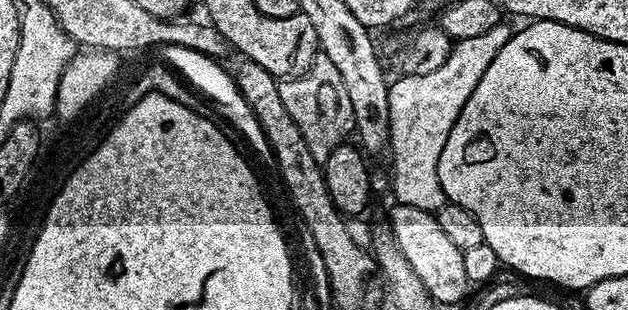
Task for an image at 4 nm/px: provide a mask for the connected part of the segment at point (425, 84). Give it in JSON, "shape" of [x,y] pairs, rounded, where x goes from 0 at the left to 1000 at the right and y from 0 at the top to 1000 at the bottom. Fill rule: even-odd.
{"shape":[[[799,71],[774,97],[756,123],[742,123],[721,139],[717,187],[689,226],[685,239],[670,245],[639,242],[637,258],[626,255],[618,277],[621,316],[621,445],[618,477],[624,490],[624,619],[640,658],[658,658],[672,677],[693,687],[710,652],[704,587],[697,587],[697,510],[704,510],[704,484],[710,471],[710,445],[717,445],[717,419],[723,419],[723,394],[729,394],[729,368],[736,368],[736,342],[755,303],[755,277],[768,265],[768,239],[774,239],[774,213],[787,200],[787,174],[812,135],[818,90],[809,71]]]}

